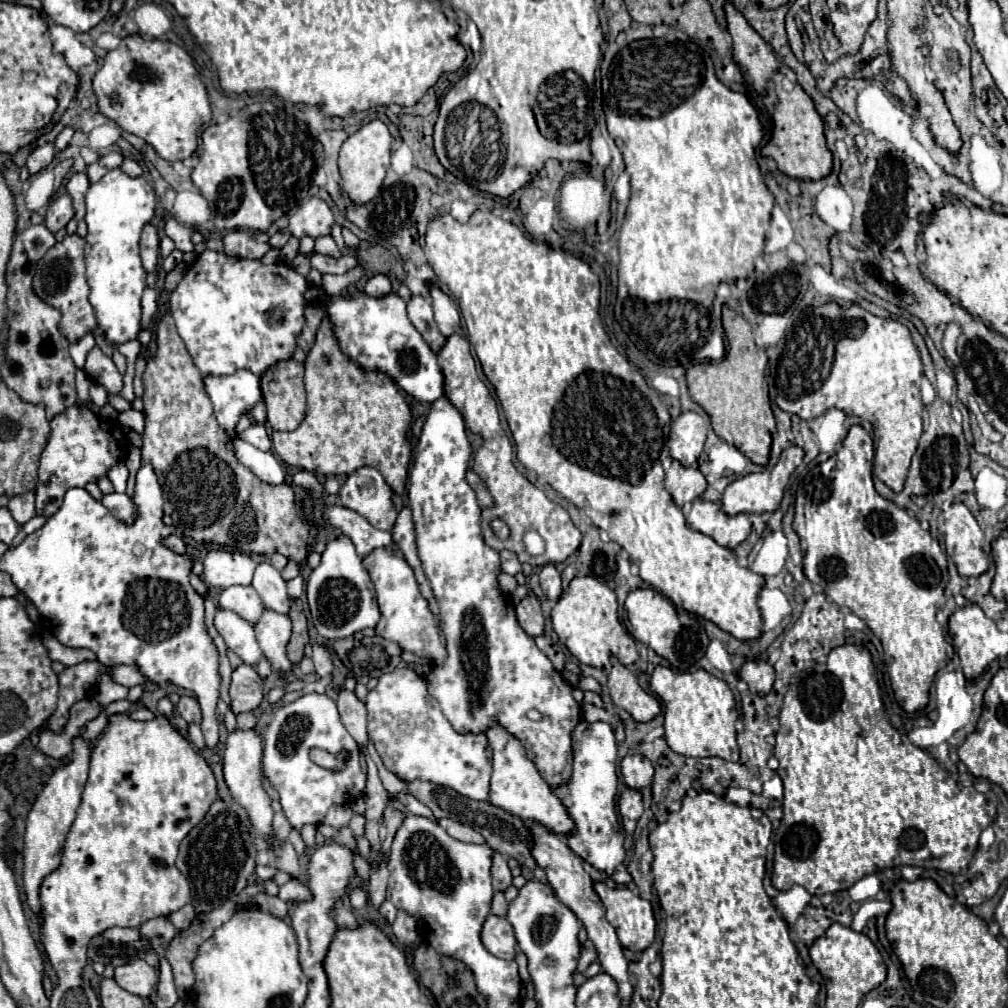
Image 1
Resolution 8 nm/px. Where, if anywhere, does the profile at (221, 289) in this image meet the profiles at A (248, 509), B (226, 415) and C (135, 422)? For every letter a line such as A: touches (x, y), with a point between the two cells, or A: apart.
A: touches (184, 344)
B: touches (234, 372)
C: apart

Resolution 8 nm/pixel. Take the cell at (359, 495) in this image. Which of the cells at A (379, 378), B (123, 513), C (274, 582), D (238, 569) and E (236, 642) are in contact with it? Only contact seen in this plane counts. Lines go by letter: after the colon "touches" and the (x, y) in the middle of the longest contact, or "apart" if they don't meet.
A: touches (378, 471)
B: apart
C: apart
D: apart
E: apart

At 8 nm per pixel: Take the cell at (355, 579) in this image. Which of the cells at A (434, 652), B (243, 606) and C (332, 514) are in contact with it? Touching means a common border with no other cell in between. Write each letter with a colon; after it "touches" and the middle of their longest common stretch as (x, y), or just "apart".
A: touches (374, 590)
B: apart
C: touches (352, 543)

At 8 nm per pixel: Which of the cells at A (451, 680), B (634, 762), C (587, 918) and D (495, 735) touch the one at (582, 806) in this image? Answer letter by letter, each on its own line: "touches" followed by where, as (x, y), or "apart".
A: touches (571, 754)
B: touches (618, 773)
C: touches (572, 850)
D: touches (565, 808)

